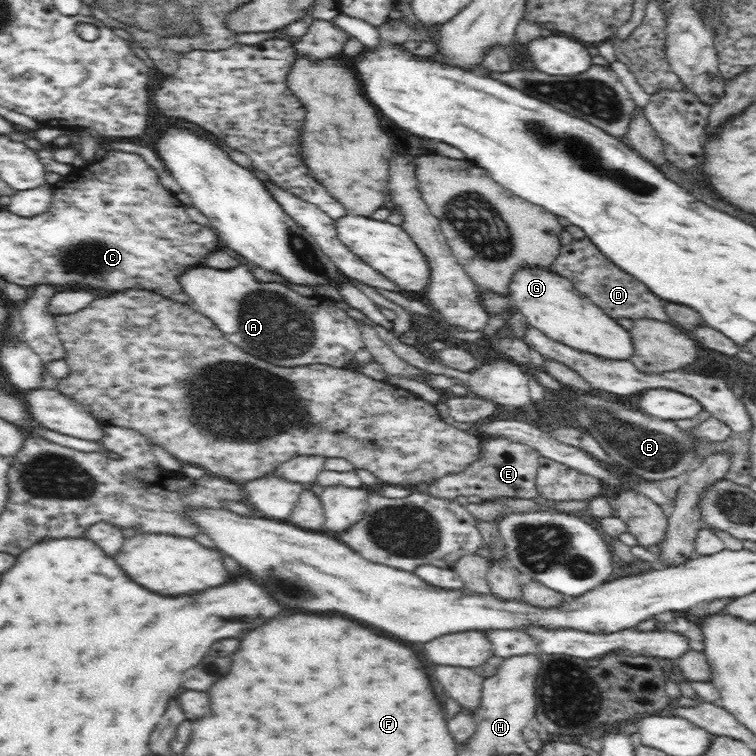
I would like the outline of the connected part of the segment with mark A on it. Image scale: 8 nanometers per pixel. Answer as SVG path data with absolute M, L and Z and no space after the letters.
M238 264L226 269L197 265L196 272L188 272L188 280L184 280L182 291L192 300L192 306L222 330L232 344L278 366L292 368L327 364L344 369L354 359L354 352L364 344L356 319L335 305L334 301L326 297L302 296L277 282L258 282L246 265Z

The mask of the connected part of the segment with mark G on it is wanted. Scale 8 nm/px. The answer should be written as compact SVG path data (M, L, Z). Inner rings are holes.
M523 267L508 282L511 304L521 312L537 330L550 339L581 352L603 356L604 359L628 360L634 354L631 336L590 298L576 290L568 278L563 278L549 268Z

